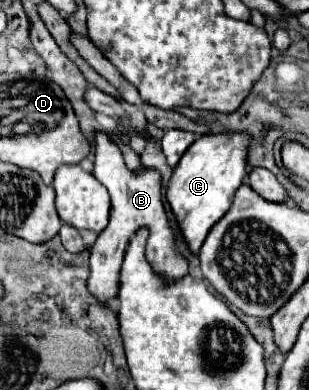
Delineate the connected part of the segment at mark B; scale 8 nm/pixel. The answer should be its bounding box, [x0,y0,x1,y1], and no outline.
[88,131,188,299]

